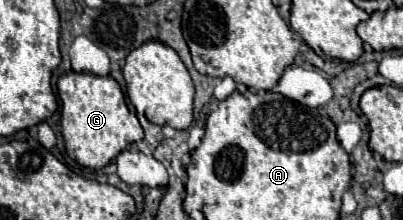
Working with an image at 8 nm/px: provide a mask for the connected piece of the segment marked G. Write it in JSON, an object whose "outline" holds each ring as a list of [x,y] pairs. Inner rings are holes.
{"outline":[[[67,73],[57,81],[57,91],[63,103],[61,133],[67,155],[83,167],[101,169],[111,163],[131,143],[143,139],[143,129],[135,115],[129,113],[119,83],[113,77],[93,73]]]}

